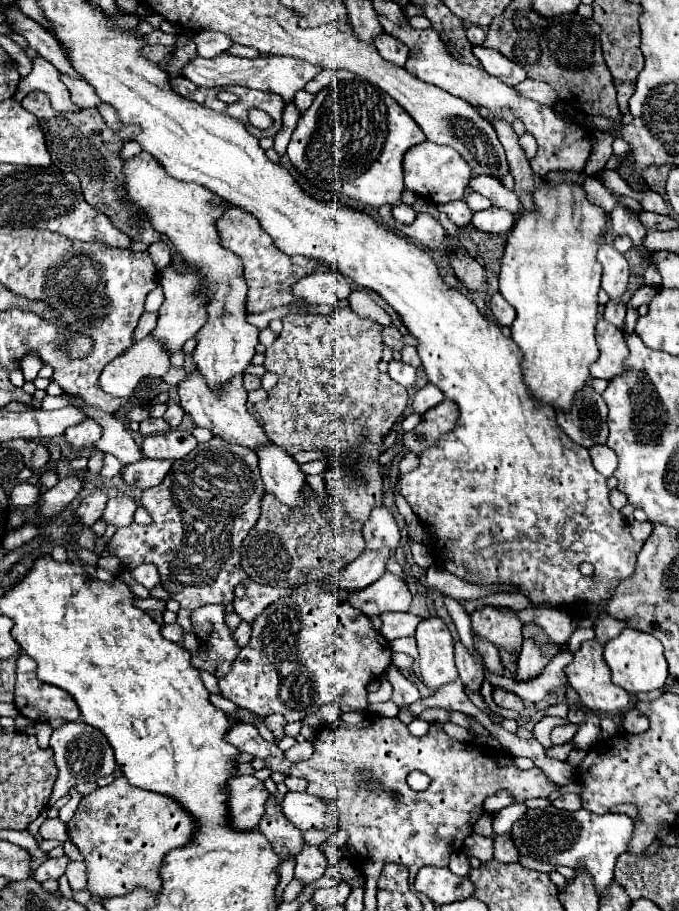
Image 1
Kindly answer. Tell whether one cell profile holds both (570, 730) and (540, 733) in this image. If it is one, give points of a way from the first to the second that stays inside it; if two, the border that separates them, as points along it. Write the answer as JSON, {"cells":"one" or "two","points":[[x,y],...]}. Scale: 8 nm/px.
{"cells":"two","points":[[553,746],[550,737],[552,729],[554,729],[554,727],[560,727],[560,725],[568,725],[568,723],[570,723]]}

